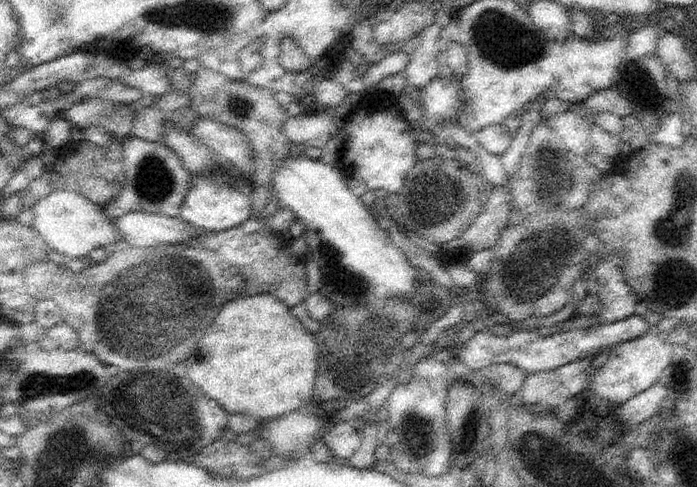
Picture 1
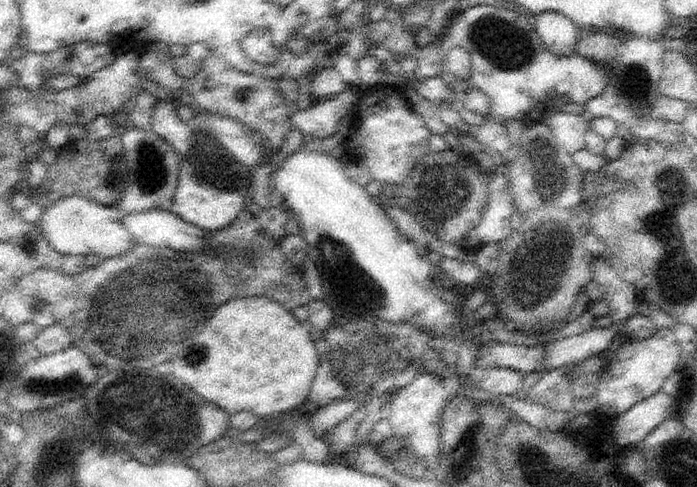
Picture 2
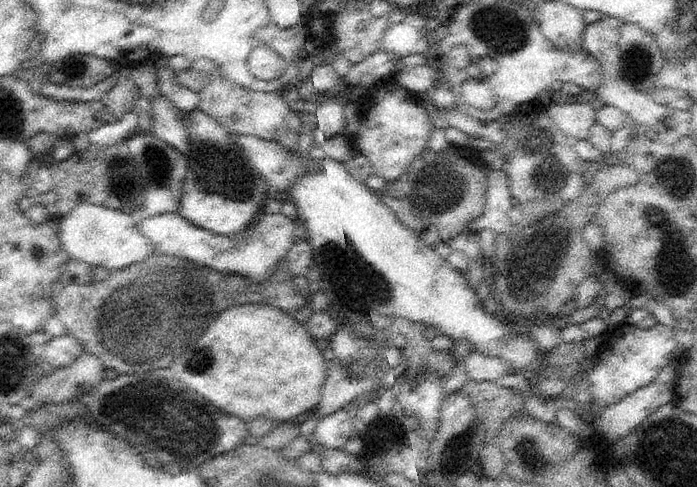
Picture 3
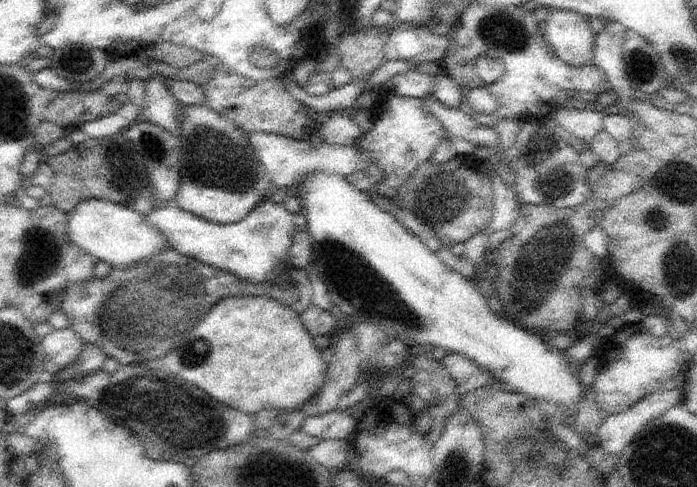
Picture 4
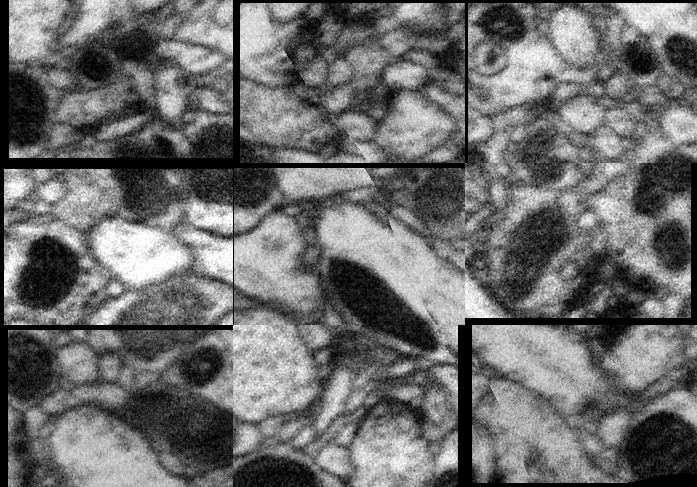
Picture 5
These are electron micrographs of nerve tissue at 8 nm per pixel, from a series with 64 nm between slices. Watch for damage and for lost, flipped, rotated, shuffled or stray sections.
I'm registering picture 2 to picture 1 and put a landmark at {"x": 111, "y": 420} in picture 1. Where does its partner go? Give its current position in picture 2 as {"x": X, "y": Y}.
{"x": 99, "y": 425}

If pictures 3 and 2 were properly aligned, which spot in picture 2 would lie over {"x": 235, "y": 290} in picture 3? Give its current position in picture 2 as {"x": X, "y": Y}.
{"x": 232, "y": 283}

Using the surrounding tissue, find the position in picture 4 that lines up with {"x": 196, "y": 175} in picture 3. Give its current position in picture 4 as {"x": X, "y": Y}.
{"x": 193, "y": 167}

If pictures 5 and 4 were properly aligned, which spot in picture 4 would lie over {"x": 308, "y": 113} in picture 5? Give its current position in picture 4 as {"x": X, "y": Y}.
{"x": 296, "y": 102}

